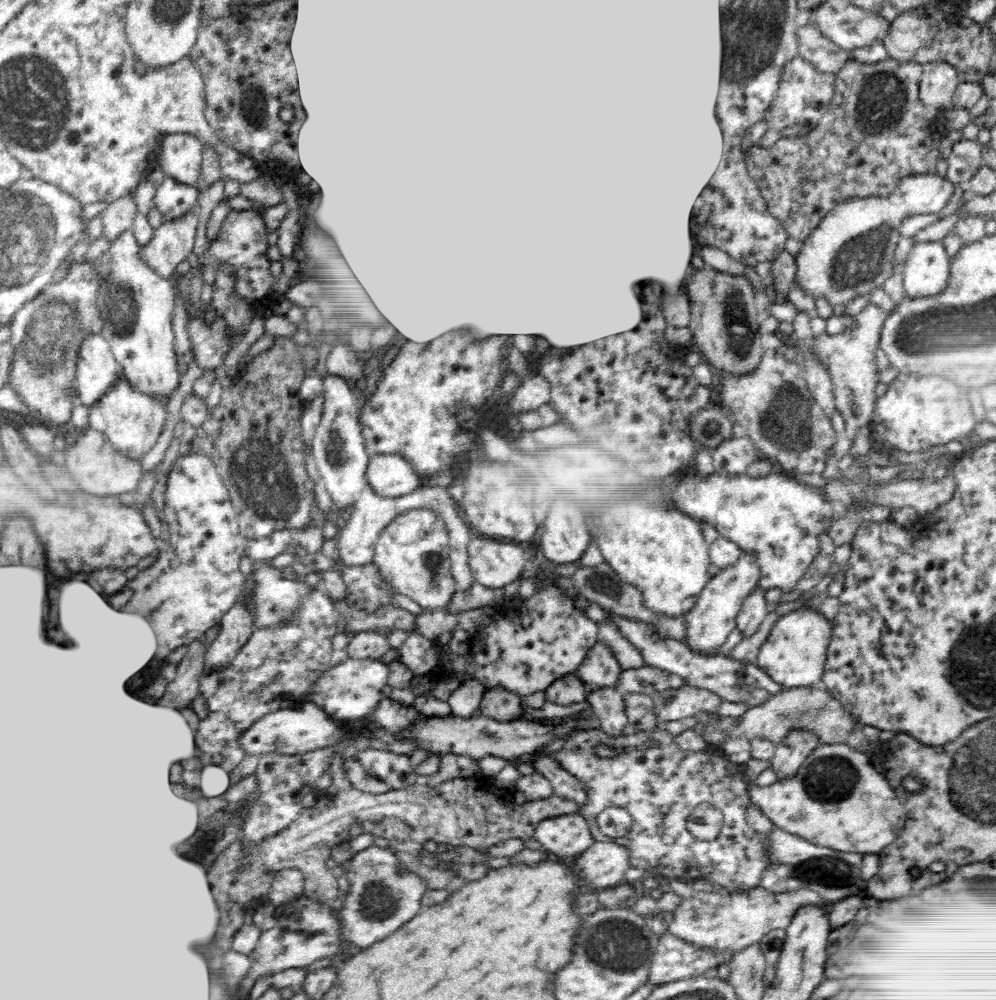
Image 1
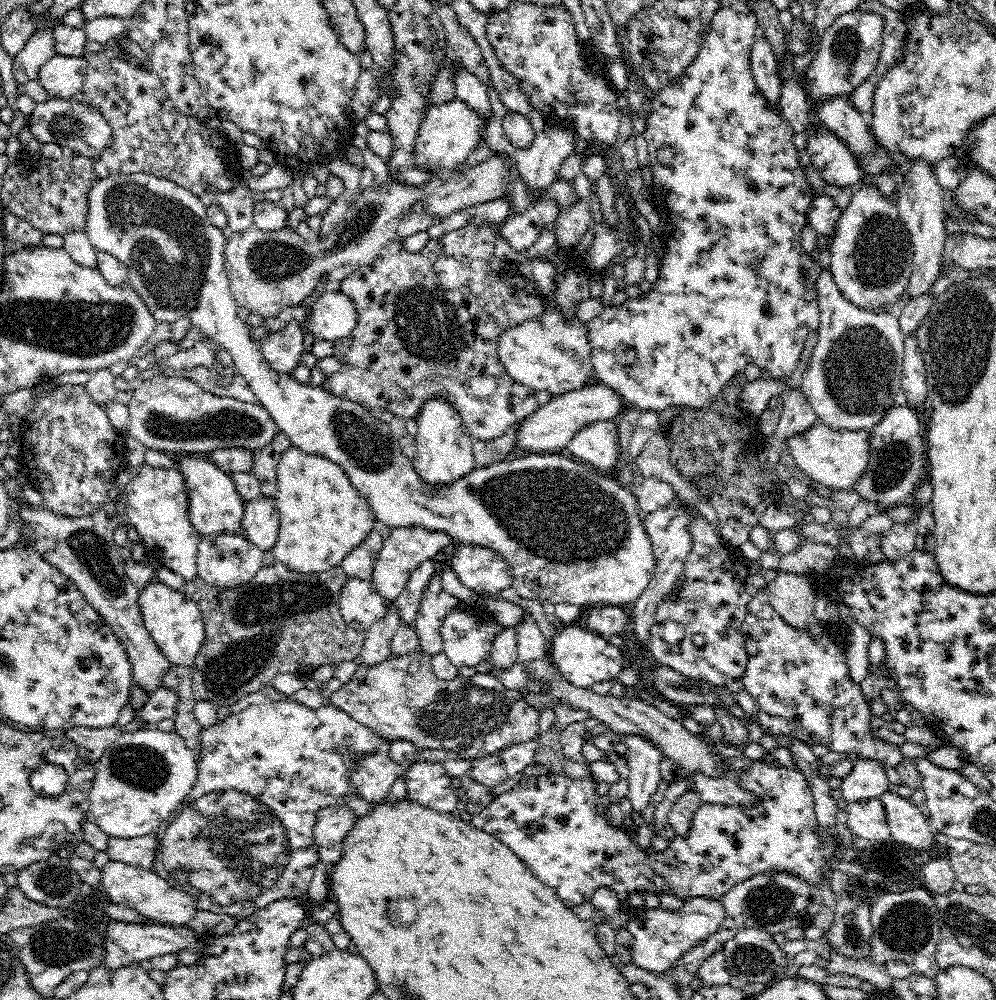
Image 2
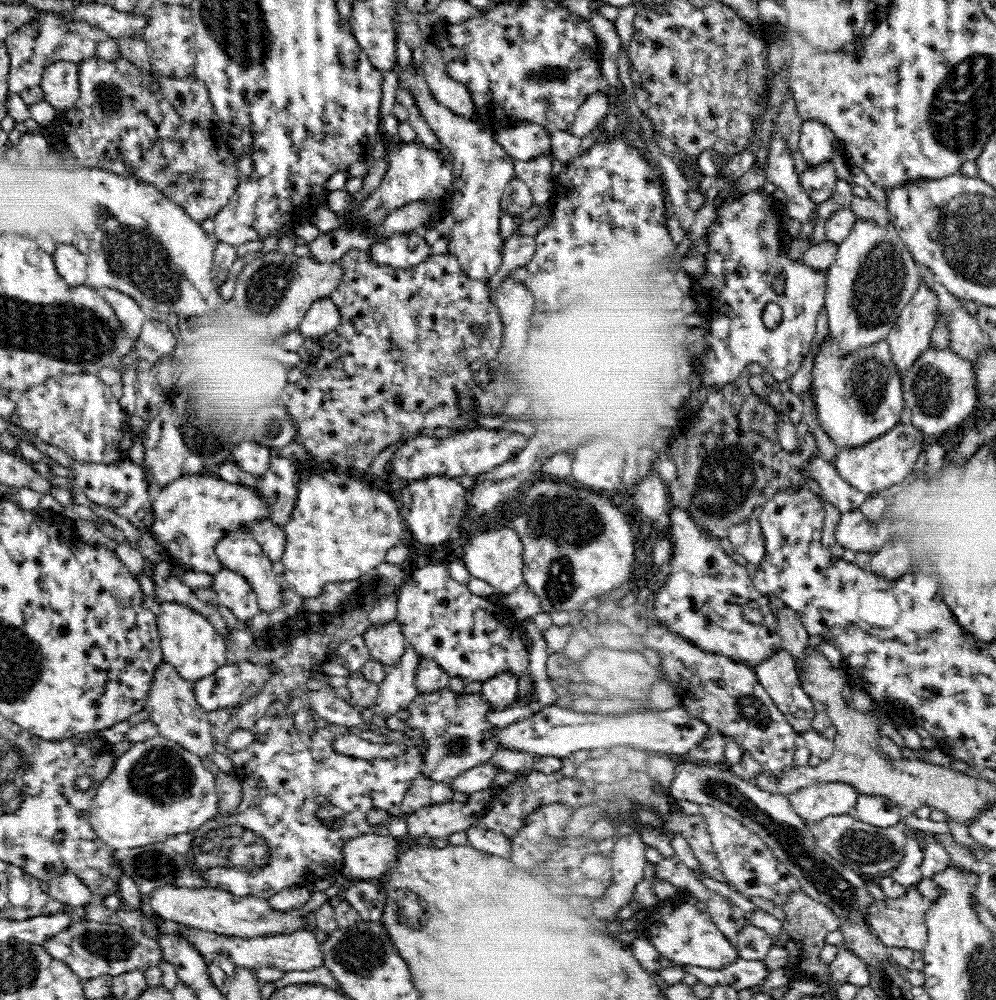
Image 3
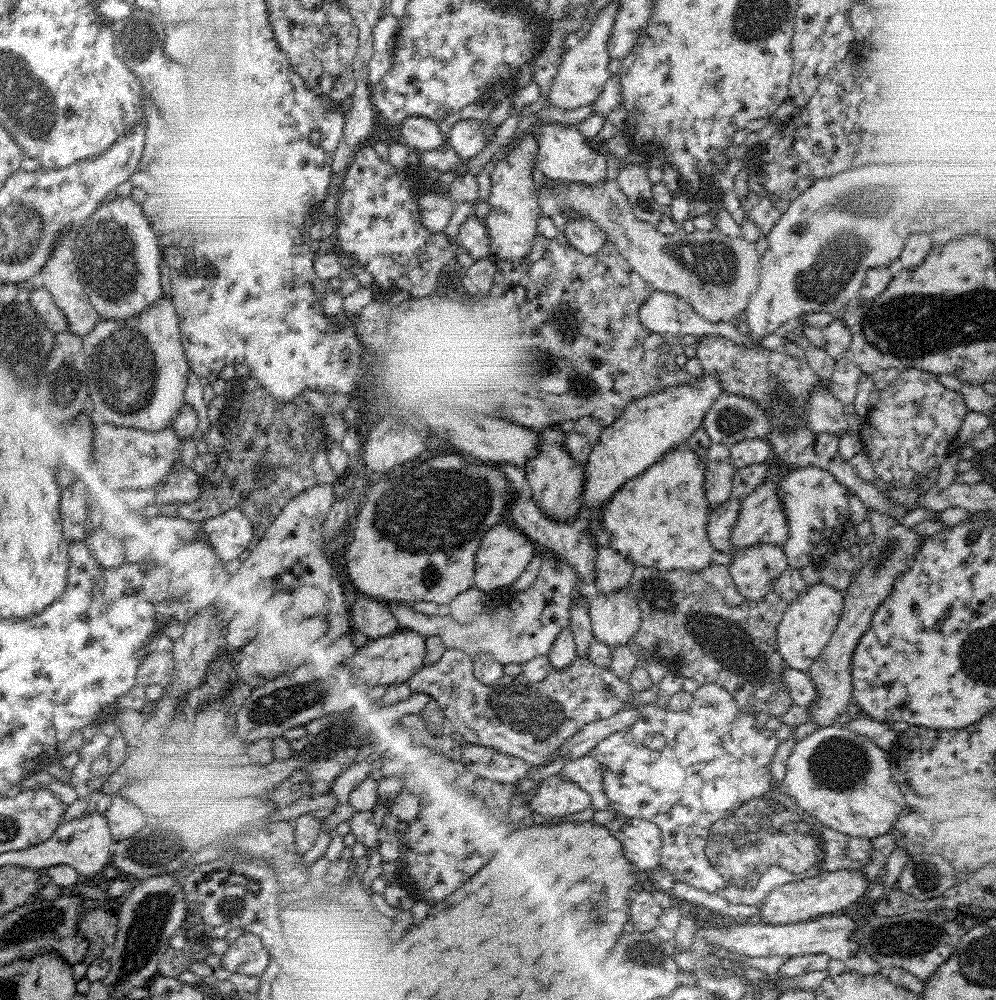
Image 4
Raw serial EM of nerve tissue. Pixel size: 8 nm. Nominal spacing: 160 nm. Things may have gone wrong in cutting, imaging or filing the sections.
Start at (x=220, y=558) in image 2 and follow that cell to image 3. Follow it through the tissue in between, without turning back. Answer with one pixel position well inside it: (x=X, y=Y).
(x=233, y=592)

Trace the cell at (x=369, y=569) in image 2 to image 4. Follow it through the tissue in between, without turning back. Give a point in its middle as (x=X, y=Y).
(x=612, y=574)

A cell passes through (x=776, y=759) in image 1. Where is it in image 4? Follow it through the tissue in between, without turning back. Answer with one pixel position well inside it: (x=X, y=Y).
(x=831, y=674)

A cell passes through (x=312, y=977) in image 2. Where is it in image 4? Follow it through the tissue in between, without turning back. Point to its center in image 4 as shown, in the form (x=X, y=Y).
(x=641, y=966)

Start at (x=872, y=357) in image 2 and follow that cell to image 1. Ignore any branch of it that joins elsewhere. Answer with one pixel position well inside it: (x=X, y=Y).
(x=131, y=422)

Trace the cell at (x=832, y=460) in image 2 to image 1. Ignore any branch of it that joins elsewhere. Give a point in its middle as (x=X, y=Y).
(x=99, y=469)

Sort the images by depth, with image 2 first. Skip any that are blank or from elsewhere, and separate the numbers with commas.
2, 4, 3, 1

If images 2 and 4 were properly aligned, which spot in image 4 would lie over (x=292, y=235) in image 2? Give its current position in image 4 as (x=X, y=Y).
(x=697, y=230)

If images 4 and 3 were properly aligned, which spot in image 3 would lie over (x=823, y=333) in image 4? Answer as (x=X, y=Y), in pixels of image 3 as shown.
(x=166, y=338)

